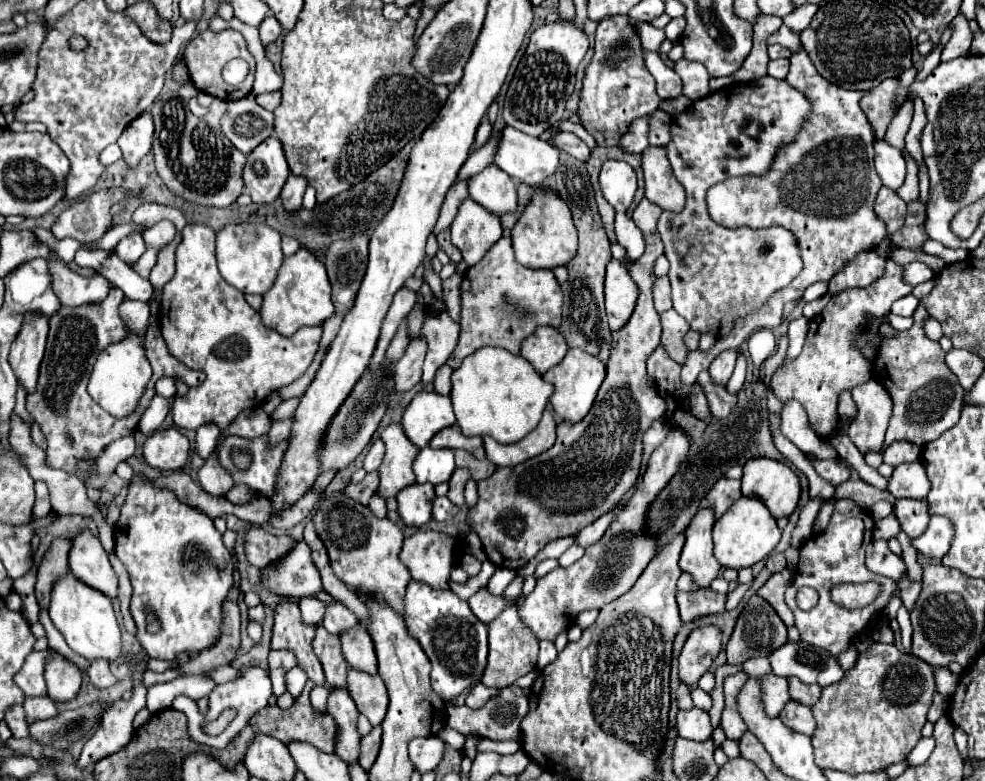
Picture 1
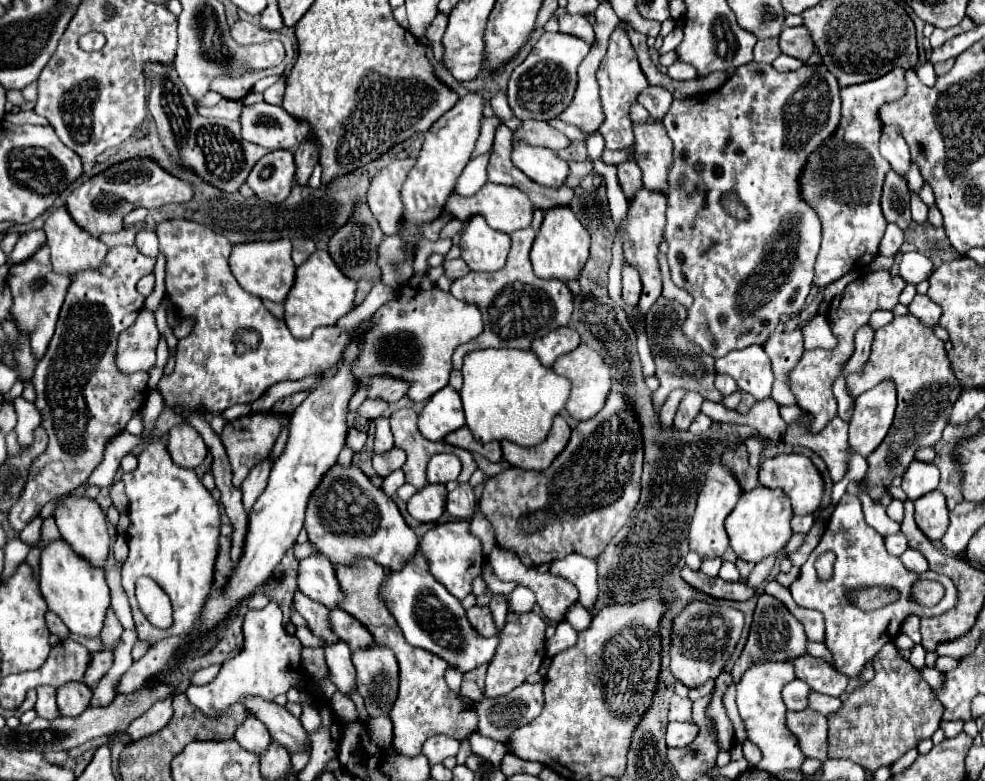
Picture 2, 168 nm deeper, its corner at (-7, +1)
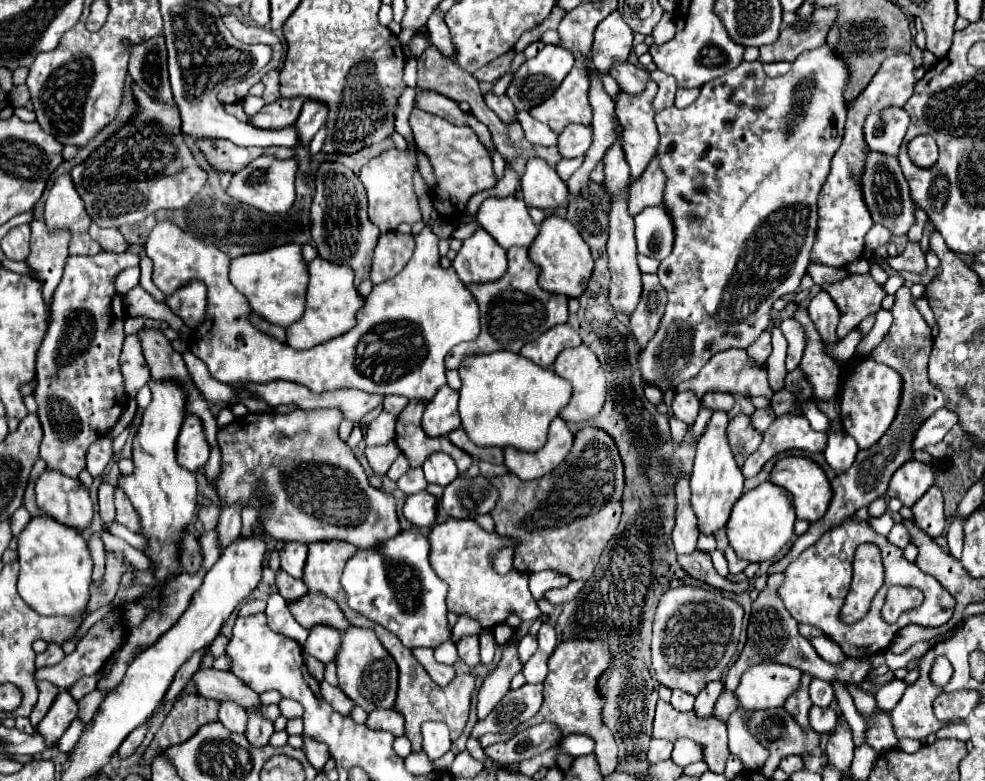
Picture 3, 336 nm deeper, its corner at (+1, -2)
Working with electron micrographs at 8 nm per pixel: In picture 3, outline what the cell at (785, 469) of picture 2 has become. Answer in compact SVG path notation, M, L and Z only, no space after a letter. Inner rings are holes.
M783 457L775 463L769 481L793 495L797 519L817 521L827 511L831 485L815 461L807 457Z

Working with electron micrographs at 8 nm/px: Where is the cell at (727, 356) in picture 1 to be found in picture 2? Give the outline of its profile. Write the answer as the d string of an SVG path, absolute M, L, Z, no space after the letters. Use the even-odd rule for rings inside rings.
M717 376L717 378L715 378L715 388L717 388L723 396L729 396L729 394L737 392L737 384L735 384L733 378L729 378L729 376Z

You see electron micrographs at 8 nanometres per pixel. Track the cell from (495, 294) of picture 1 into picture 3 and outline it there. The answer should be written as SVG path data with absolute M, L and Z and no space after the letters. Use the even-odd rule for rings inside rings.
M513 247L507 251L507 271L499 281L465 285L467 291L471 291L471 295L479 303L481 333L475 341L459 343L449 351L449 355L445 357L447 369L457 369L461 357L471 353L493 353L499 349L519 353L521 345L541 337L541 333L549 331L555 325L567 323L567 297L543 291L537 285L537 271L539 269L527 257L527 249Z

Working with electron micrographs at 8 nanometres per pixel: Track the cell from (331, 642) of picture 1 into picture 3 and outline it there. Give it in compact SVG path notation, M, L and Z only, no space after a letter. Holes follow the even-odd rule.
M285 571L277 573L277 589L279 589L281 597L285 601L289 601L289 603L295 603L295 601L299 601L299 599L303 599L307 595L305 583L289 577Z

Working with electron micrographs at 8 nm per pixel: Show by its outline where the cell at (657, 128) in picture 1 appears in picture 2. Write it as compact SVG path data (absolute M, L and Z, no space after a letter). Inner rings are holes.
M649 84L649 86L639 94L637 102L649 110L649 114L651 114L653 120L661 120L661 118L665 116L665 112L669 110L671 102L673 102L673 96L671 96L671 92L669 92L667 88Z

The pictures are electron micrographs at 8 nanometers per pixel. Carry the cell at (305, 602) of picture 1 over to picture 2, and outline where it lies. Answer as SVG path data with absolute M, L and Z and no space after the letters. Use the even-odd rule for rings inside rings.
M299 626L295 634L301 640L301 644L307 648L323 648L325 646L325 642L321 642L321 638L317 638L307 626Z

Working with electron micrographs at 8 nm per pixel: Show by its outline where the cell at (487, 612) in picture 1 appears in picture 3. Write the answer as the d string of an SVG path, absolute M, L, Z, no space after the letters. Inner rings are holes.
M467 635L461 641L457 641L457 651L459 657L467 663L467 665L477 665L479 663L479 637L477 635Z

